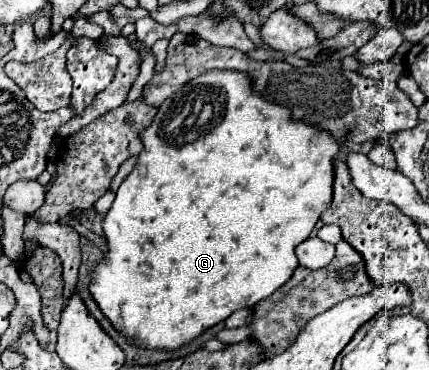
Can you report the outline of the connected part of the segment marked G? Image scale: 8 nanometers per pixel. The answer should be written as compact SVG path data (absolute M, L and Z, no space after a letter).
M209 71L209 73L199 75L199 79L195 79L193 85L211 83L211 103L205 103L205 107L197 105L195 111L191 111L187 117L183 117L183 113L177 113L175 103L173 103L167 109L167 119L171 119L171 123L165 127L165 131L141 133L145 149L141 151L135 169L121 183L117 197L103 219L103 235L107 239L107 253L93 267L89 275L91 277L89 293L93 301L97 303L97 307L111 321L111 325L121 335L127 337L129 343L137 343L143 349L157 349L157 351L181 349L183 345L191 343L201 333L205 333L205 329L217 325L219 321L225 321L233 311L241 307L251 309L259 301L273 295L285 281L289 281L289 277L299 265L299 261L295 259L295 247L311 235L315 223L319 221L319 215L331 205L331 193L333 193L331 159L339 153L339 143L335 143L331 135L323 135L323 131L315 131L315 127L307 127L307 123L293 121L291 111L287 111L285 107L267 103L261 95L251 93L251 79L247 79L247 75L239 75L239 71Z

